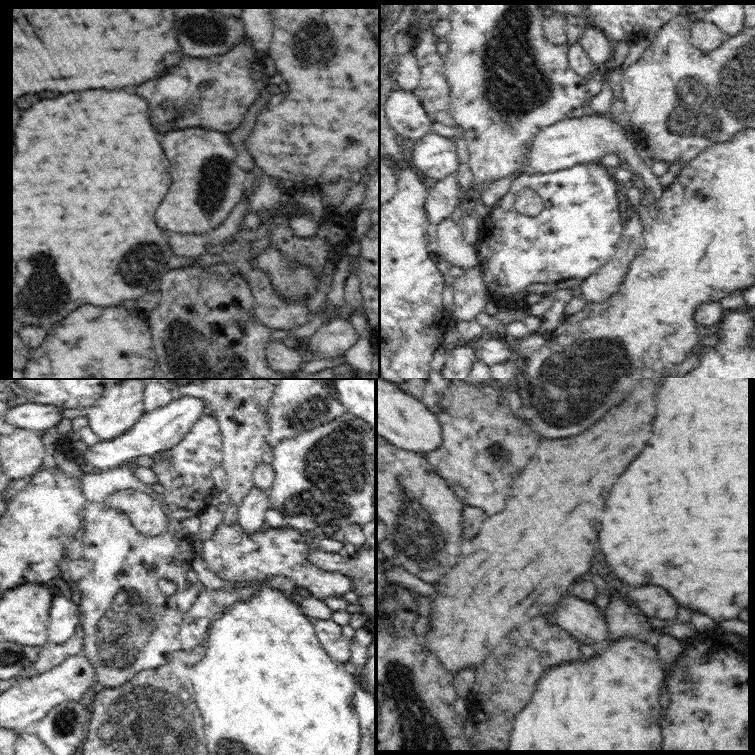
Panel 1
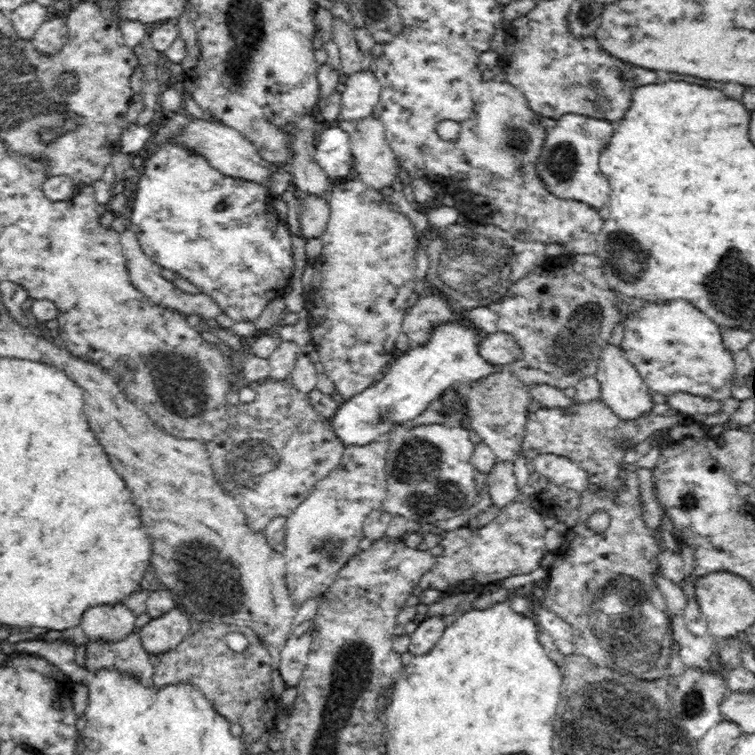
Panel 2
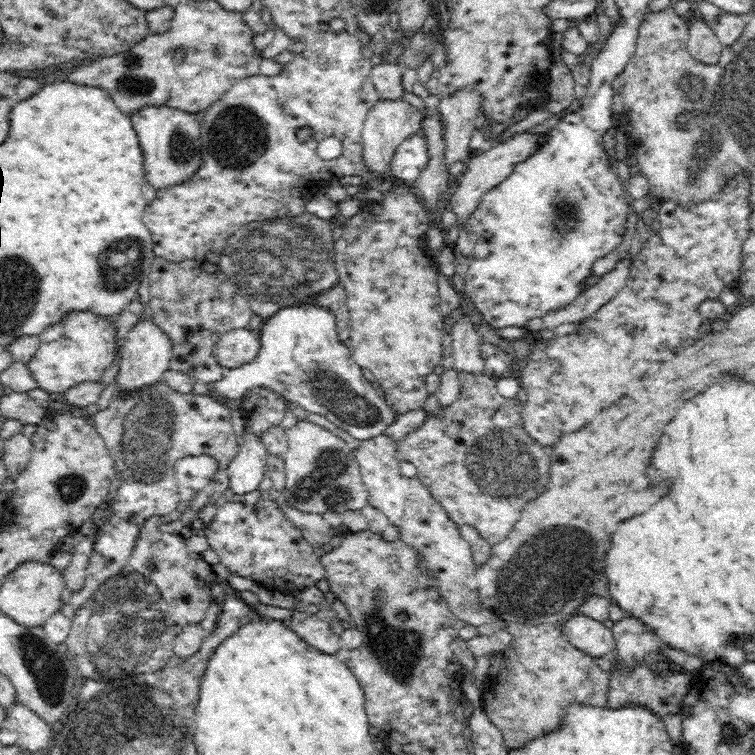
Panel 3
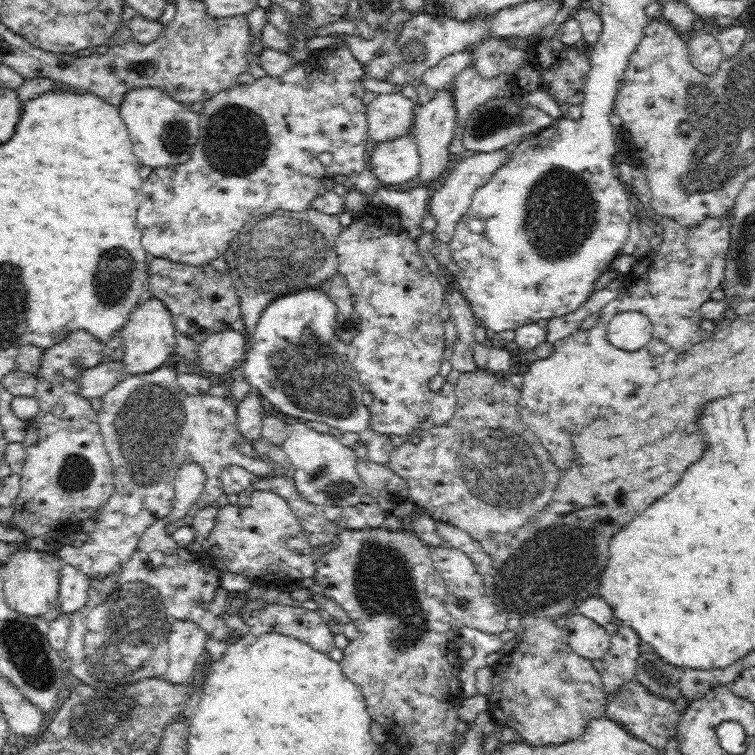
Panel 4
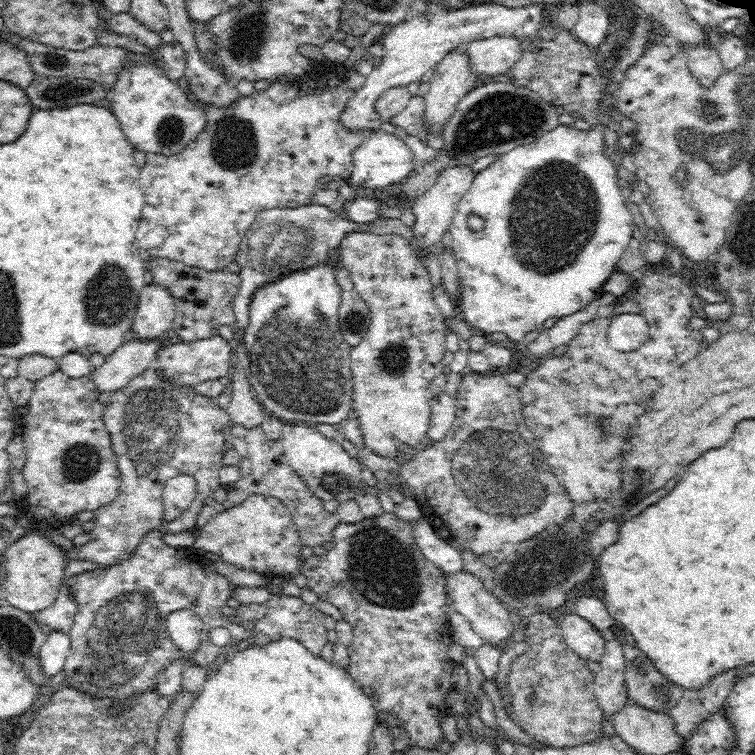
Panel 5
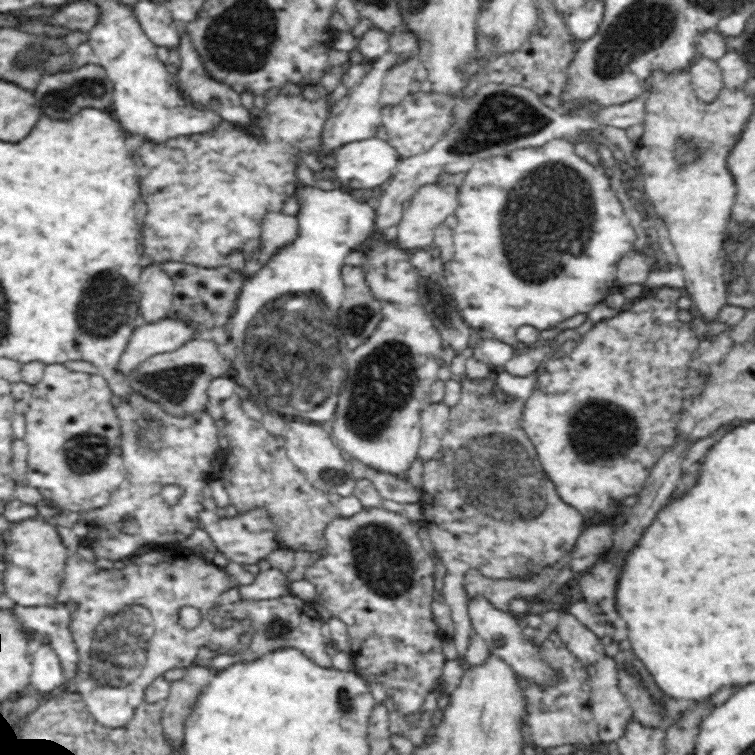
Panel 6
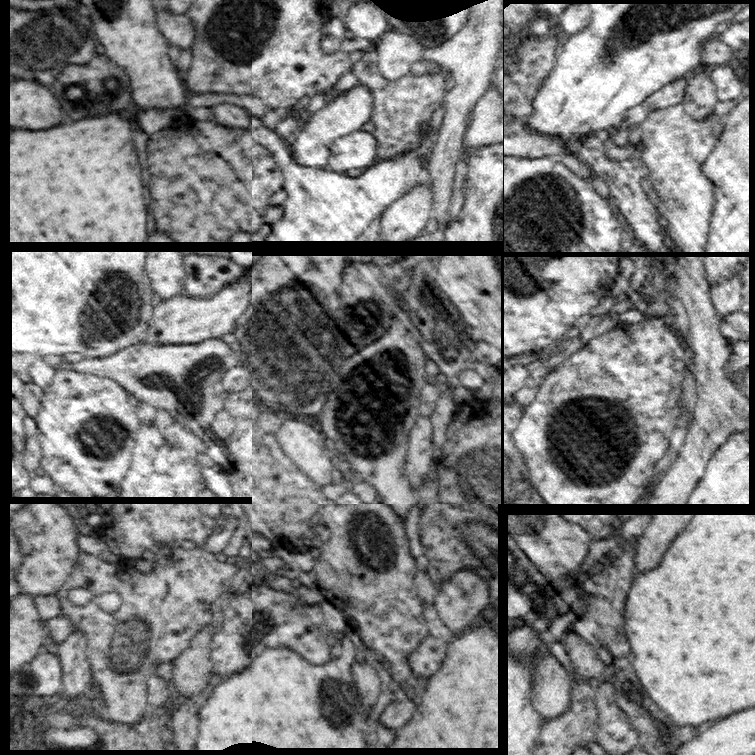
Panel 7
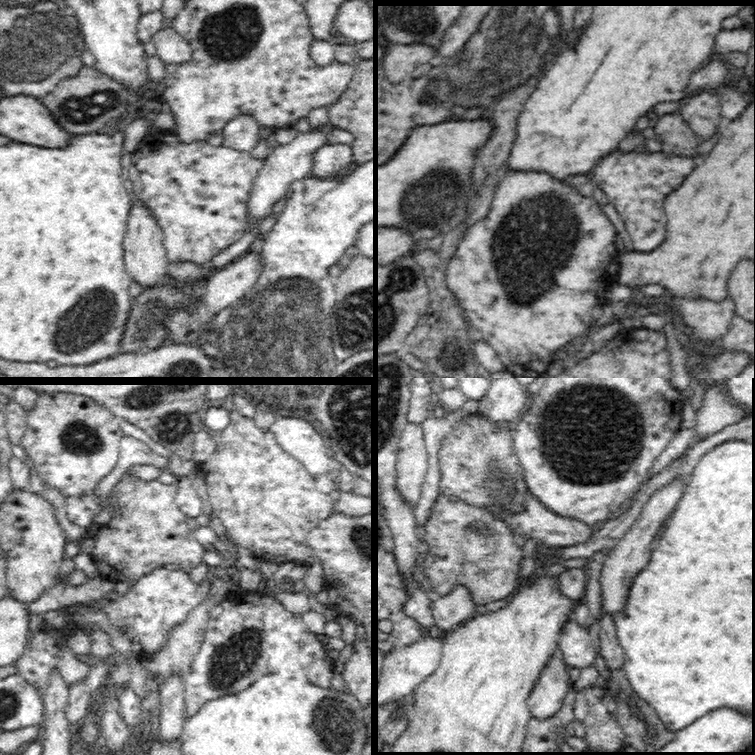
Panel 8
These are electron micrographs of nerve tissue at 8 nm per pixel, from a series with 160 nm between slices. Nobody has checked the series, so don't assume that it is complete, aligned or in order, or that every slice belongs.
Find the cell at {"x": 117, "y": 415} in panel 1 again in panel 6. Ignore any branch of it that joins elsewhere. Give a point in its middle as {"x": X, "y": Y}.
{"x": 157, "y": 291}

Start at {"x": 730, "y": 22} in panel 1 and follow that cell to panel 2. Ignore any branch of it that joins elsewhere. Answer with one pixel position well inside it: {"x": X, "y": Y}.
{"x": 25, "y": 20}

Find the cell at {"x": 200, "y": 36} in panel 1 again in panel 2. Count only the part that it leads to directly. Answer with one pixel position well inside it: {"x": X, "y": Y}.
{"x": 584, "y": 16}

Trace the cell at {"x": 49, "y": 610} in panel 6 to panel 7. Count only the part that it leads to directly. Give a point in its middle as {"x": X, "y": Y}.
{"x": 73, "y": 654}

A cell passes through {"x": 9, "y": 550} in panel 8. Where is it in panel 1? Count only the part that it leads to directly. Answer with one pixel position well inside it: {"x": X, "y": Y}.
{"x": 22, "y": 617}

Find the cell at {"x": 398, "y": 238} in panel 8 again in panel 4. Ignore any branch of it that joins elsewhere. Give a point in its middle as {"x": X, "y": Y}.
{"x": 449, "y": 205}

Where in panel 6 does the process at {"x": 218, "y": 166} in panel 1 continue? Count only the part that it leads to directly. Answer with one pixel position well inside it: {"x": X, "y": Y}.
{"x": 148, "y": 101}

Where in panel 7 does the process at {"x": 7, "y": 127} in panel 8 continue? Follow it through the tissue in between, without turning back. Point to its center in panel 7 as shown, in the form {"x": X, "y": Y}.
{"x": 24, "y": 105}

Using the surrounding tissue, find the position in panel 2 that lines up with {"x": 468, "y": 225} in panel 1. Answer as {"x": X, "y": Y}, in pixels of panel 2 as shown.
{"x": 289, "y": 221}

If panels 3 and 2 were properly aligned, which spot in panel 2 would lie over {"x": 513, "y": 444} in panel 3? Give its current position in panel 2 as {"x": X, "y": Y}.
{"x": 241, "y": 444}

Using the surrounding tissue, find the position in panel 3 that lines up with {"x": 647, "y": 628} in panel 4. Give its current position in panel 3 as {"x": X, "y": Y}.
{"x": 647, "y": 628}

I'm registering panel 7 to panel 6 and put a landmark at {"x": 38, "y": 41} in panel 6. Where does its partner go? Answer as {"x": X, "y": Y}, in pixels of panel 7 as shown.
{"x": 47, "y": 30}

